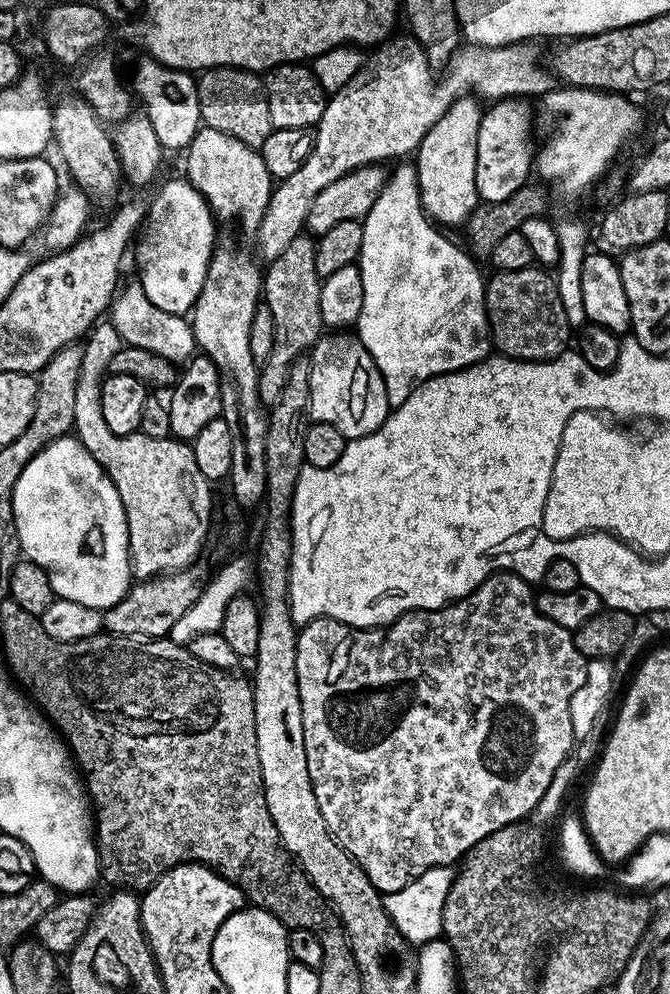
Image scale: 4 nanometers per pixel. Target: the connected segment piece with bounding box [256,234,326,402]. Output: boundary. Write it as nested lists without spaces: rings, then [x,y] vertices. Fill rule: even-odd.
[[[302,234],[278,254],[267,265],[262,276],[262,303],[274,314],[274,350],[270,358],[259,365],[256,385],[261,401],[279,400],[286,386],[286,378],[292,365],[301,359],[320,339],[326,325],[320,309],[320,285],[322,278],[316,273],[314,254],[316,240],[311,235]]]

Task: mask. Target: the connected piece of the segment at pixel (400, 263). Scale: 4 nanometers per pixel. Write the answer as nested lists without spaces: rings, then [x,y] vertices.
[[[400,162],[393,168],[396,169],[391,169],[388,181],[384,184],[382,194],[378,194],[378,202],[374,202],[370,214],[365,216],[362,221],[364,225],[362,230],[362,250],[360,251],[358,261],[358,267],[362,274],[362,310],[360,311],[360,317],[357,318],[354,325],[361,342],[364,343],[366,350],[374,358],[374,362],[382,374],[384,385],[386,386],[386,398],[388,399],[389,409],[402,406],[402,402],[406,402],[406,398],[420,381],[429,380],[431,376],[441,376],[447,372],[457,372],[463,368],[469,368],[471,364],[477,364],[480,360],[483,360],[490,352],[488,316],[484,303],[485,274],[480,273],[480,268],[476,265],[479,263],[463,247],[460,249],[454,241],[447,240],[440,233],[443,231],[433,223],[428,213],[425,212],[424,204],[420,201],[420,183],[416,177],[415,163]]]

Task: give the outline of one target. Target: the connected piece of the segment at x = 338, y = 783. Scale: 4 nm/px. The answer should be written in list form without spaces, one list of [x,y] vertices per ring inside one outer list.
[[[498,572],[487,576],[473,592],[466,594],[460,600],[453,600],[445,604],[443,608],[417,608],[411,612],[405,612],[391,624],[379,628],[352,628],[349,624],[332,620],[328,616],[319,616],[317,620],[311,620],[309,624],[305,624],[299,629],[296,637],[296,669],[298,670],[298,694],[302,702],[302,726],[306,738],[306,766],[310,766],[310,782],[314,786],[314,798],[318,798],[318,810],[322,810],[322,818],[326,818],[326,826],[332,837],[348,851],[349,856],[354,857],[358,866],[362,866],[366,878],[370,878],[372,885],[381,894],[385,894],[402,890],[408,883],[414,882],[416,878],[431,868],[455,865],[457,861],[468,855],[468,851],[475,844],[482,842],[490,834],[523,821],[520,820],[523,816],[524,819],[531,817],[542,794],[546,794],[546,786],[550,786],[558,766],[562,766],[564,761],[569,759],[568,751],[573,751],[574,737],[570,722],[570,698],[574,698],[574,690],[578,690],[582,686],[582,682],[586,682],[588,661],[582,654],[578,654],[578,646],[574,646],[572,641],[572,632],[558,626],[558,622],[550,622],[550,618],[546,618],[546,614],[542,614],[536,609],[534,588],[529,581],[523,580],[514,572]]]

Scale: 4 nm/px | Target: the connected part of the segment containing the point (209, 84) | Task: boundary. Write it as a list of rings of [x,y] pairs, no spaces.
[[[206,68],[199,73],[196,80],[198,90],[198,106],[203,127],[222,130],[222,134],[230,134],[230,138],[238,138],[246,146],[260,149],[262,142],[270,138],[273,126],[270,122],[270,106],[266,103],[266,90],[263,79],[255,72],[248,72],[245,68]]]

